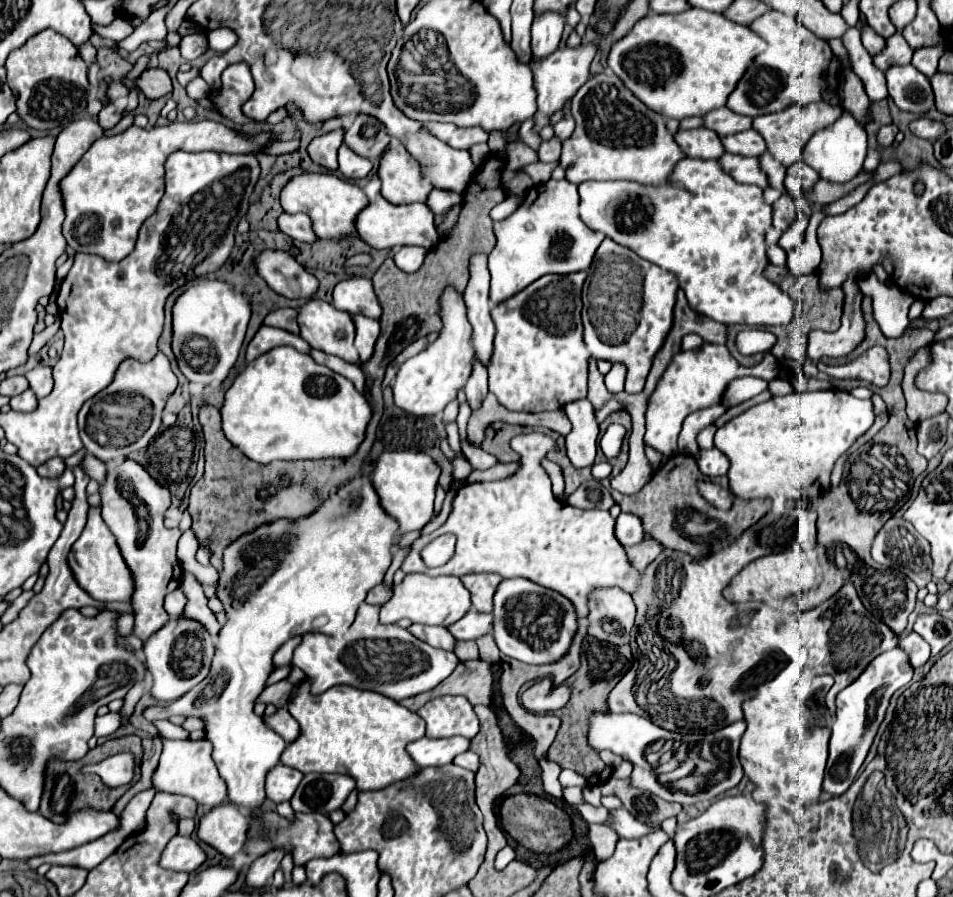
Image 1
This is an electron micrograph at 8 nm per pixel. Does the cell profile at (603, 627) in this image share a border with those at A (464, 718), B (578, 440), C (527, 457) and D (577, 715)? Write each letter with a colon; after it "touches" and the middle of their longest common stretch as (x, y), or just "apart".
A: apart
B: apart
C: touches (597, 588)
D: touches (606, 641)

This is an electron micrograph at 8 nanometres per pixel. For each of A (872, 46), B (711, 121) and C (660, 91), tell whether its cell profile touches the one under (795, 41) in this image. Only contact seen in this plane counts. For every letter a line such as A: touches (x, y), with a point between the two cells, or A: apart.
A: apart
B: touches (737, 112)
C: touches (750, 61)

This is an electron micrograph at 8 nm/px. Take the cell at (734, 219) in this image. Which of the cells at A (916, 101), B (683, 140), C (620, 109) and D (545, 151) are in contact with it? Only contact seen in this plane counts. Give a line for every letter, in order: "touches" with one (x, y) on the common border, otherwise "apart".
A: apart
B: touches (701, 159)
C: touches (635, 180)
D: apart

